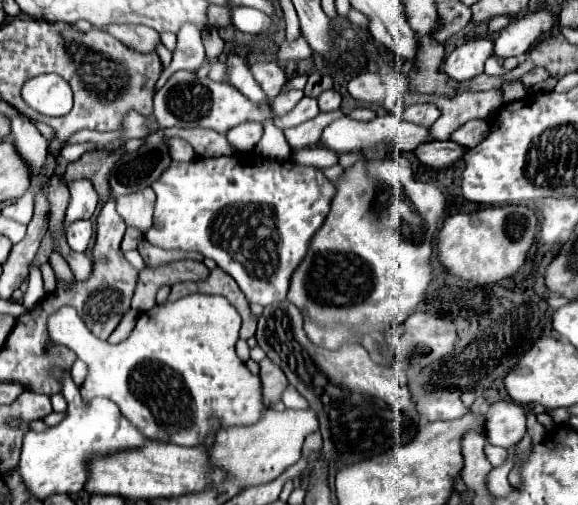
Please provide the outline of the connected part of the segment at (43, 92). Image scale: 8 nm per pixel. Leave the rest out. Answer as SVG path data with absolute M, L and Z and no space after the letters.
M38 75L22 85L22 99L24 101L52 101L54 115L66 115L72 109L72 89L70 85L54 75Z

